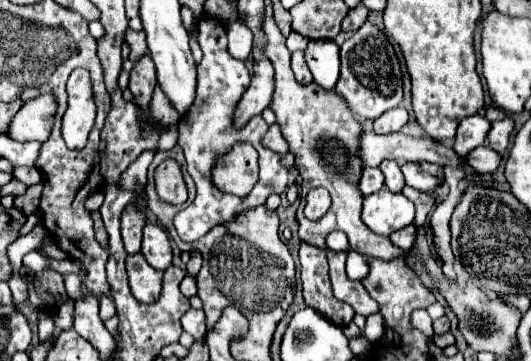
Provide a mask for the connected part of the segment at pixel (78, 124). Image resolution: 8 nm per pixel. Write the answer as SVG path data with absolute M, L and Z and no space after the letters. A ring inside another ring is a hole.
M73 71L67 81L67 111L61 123L61 135L69 149L81 149L87 141L87 133L93 127L95 105L87 83L87 73Z

